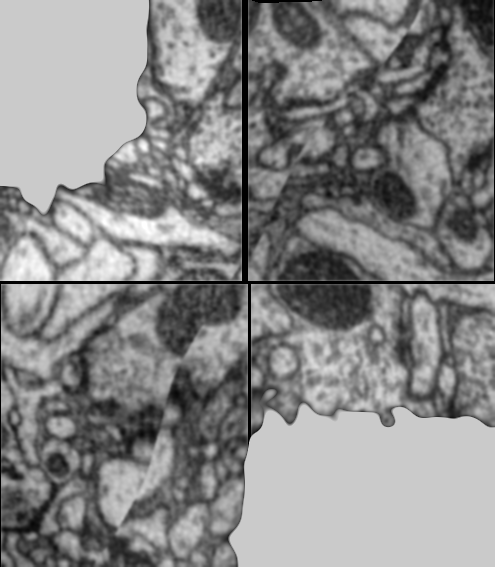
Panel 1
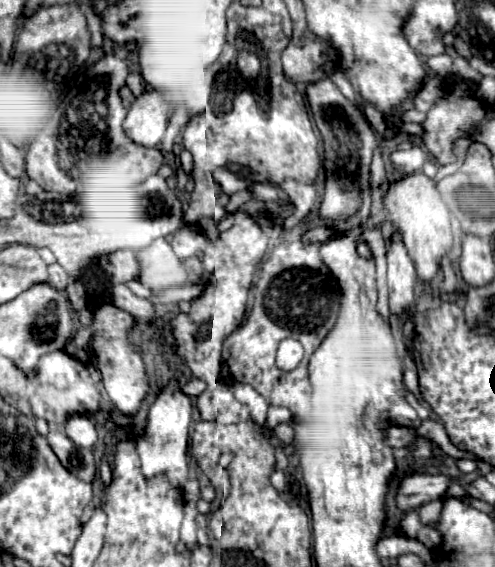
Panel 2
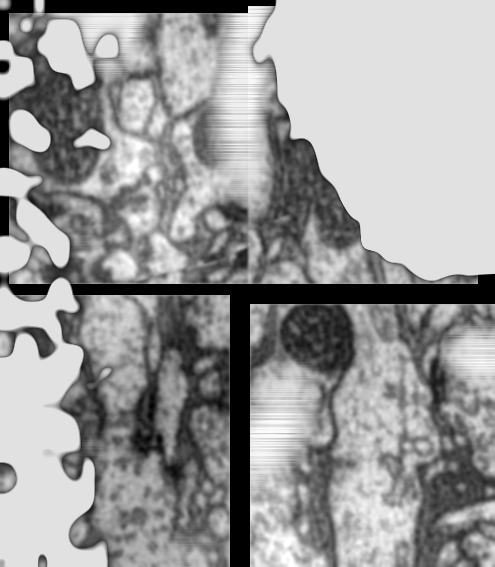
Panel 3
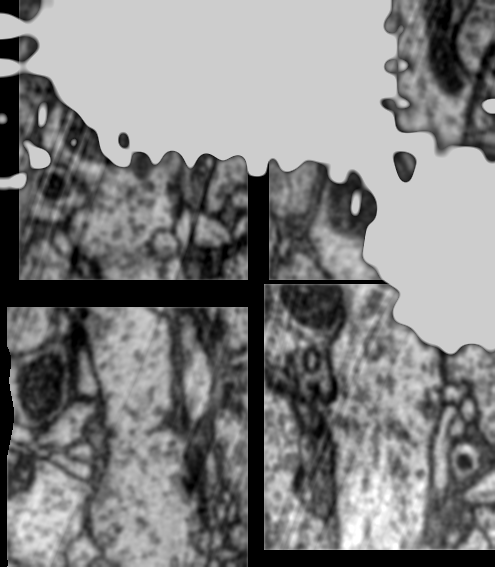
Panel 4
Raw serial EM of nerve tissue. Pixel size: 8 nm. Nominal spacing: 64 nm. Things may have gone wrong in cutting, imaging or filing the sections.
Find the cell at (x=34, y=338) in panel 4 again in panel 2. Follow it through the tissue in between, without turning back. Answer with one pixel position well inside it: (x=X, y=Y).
(x=6, y=275)

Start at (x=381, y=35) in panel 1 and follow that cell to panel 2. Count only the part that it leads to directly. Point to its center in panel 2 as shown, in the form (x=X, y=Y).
(x=435, y=16)

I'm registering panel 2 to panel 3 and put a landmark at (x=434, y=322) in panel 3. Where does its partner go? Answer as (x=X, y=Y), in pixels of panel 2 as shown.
(x=413, y=288)

